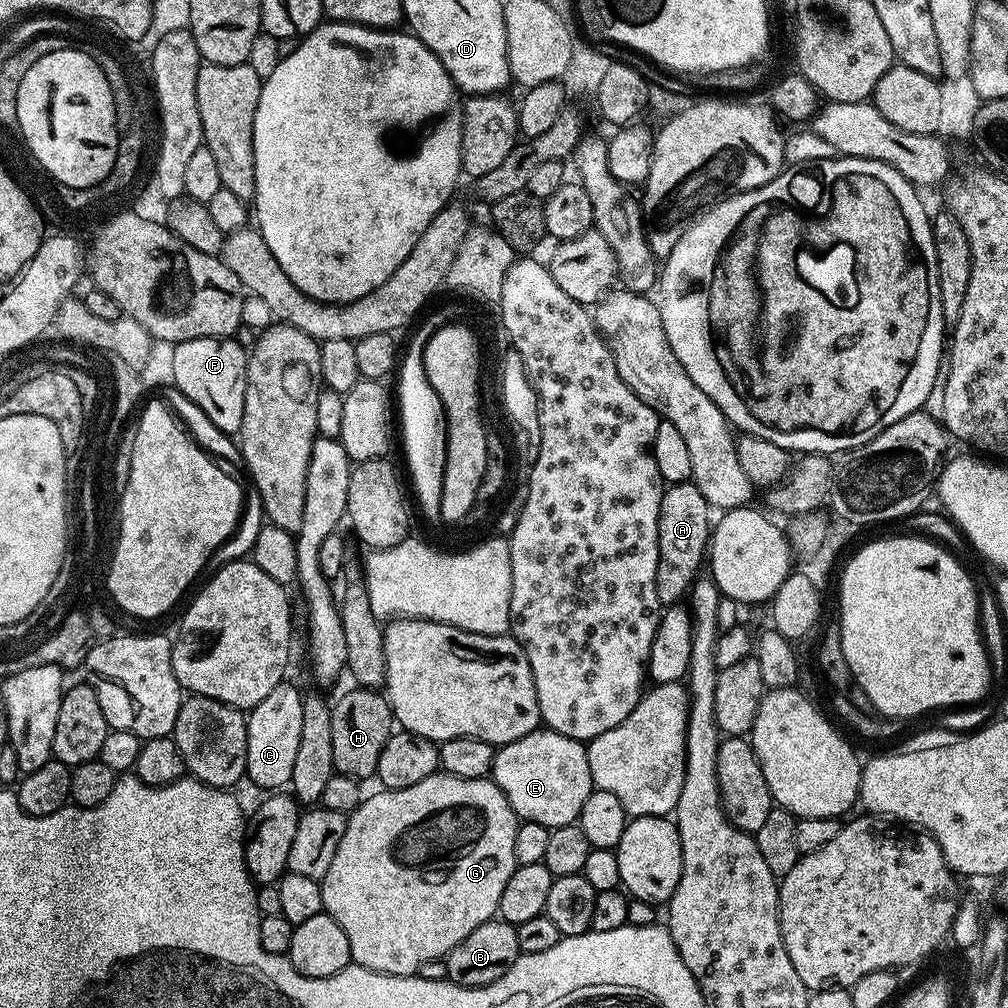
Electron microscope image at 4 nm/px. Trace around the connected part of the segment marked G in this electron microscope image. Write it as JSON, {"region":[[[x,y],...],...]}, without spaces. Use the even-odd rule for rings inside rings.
{"region":[[[437,774],[430,778],[422,778],[422,782],[418,782],[414,786],[390,788],[379,791],[380,792],[374,793],[373,796],[365,795],[363,799],[361,799],[360,805],[358,805],[358,807],[348,816],[346,834],[342,834],[342,842],[338,842],[338,850],[334,850],[334,862],[330,862],[330,870],[325,874],[323,880],[320,881],[322,902],[324,903],[324,911],[334,918],[334,922],[338,922],[338,926],[342,926],[342,930],[346,930],[346,938],[350,942],[352,963],[359,964],[360,967],[369,968],[375,972],[385,972],[388,976],[415,976],[419,973],[420,967],[423,966],[423,964],[445,959],[448,952],[454,950],[454,946],[458,946],[458,942],[462,942],[462,938],[466,938],[466,934],[474,934],[474,930],[478,930],[478,926],[482,926],[485,922],[493,919],[493,917],[499,913],[502,890],[506,890],[506,882],[510,882],[510,878],[518,866],[516,859],[514,858],[514,840],[518,827],[518,817],[514,814],[510,802],[506,802],[506,794],[502,794],[502,790],[490,778],[479,780],[478,778],[458,778],[457,776],[450,776],[447,774]]]}

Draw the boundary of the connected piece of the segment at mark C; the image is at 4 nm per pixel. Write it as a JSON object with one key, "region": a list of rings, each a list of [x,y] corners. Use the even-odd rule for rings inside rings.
{"region":[[[291,682],[274,686],[258,706],[247,713],[246,776],[264,790],[280,790],[291,785],[294,757],[298,755],[298,742],[302,739],[304,696]]]}

